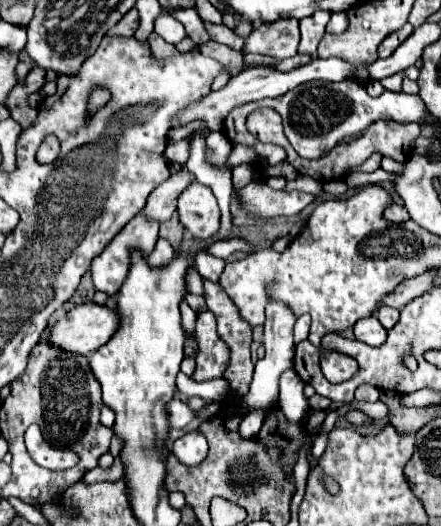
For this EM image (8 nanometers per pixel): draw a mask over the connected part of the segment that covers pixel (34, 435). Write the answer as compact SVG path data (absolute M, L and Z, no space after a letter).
M29 426L27 428L27 432L25 432L25 446L27 446L27 452L31 454L31 458L39 466L49 468L49 470L67 470L67 468L73 468L79 462L79 456L75 452L51 448L43 440L39 426Z

